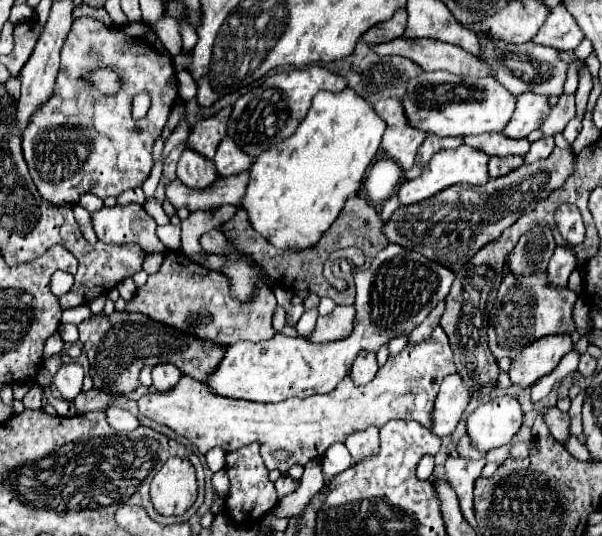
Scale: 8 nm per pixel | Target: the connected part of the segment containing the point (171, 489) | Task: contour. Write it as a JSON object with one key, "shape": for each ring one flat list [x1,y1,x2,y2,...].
{"shape":[[169,458,151,480,151,502,163,516,189,510,197,500,195,468,187,458]]}

